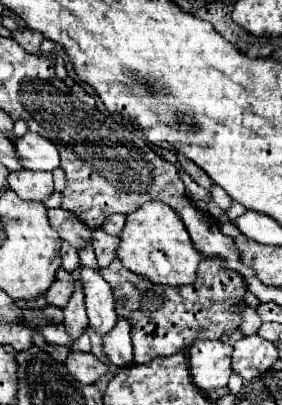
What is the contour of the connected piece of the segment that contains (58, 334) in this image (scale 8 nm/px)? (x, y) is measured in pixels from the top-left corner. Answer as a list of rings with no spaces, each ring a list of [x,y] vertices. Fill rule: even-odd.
[[[62,323],[50,325],[50,327],[42,327],[40,333],[46,337],[48,343],[54,343],[54,345],[66,345],[66,347],[72,347],[72,345],[74,345],[74,339],[70,339],[70,333],[66,331],[66,327],[64,327]]]

